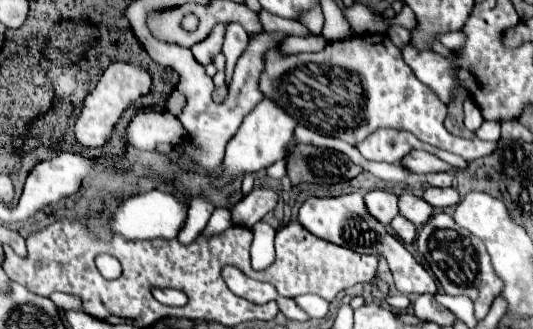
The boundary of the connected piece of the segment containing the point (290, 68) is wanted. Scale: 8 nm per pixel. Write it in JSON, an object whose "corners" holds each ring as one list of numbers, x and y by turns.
{"corners":[[360,34,330,42,322,52,314,54,282,54,278,46,270,48,258,84,260,92,282,106,296,122,354,146,378,128,396,128,406,130,402,132,412,142,414,134,418,140,454,152,464,160,482,158,496,148,496,142,458,138,444,128,448,108,412,74,412,68,402,58,402,50,386,34]]}

